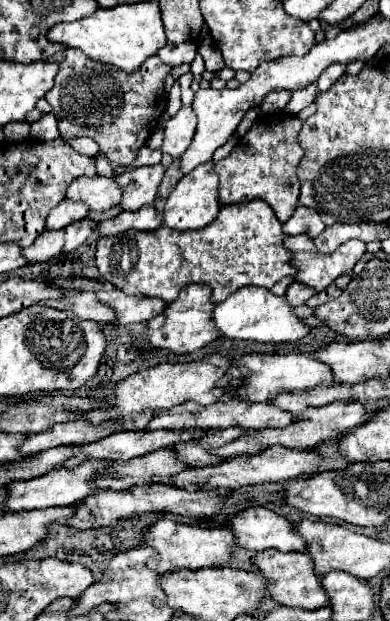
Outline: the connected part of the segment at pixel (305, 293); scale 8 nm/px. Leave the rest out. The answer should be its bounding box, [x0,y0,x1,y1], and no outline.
[285,281,315,307]

